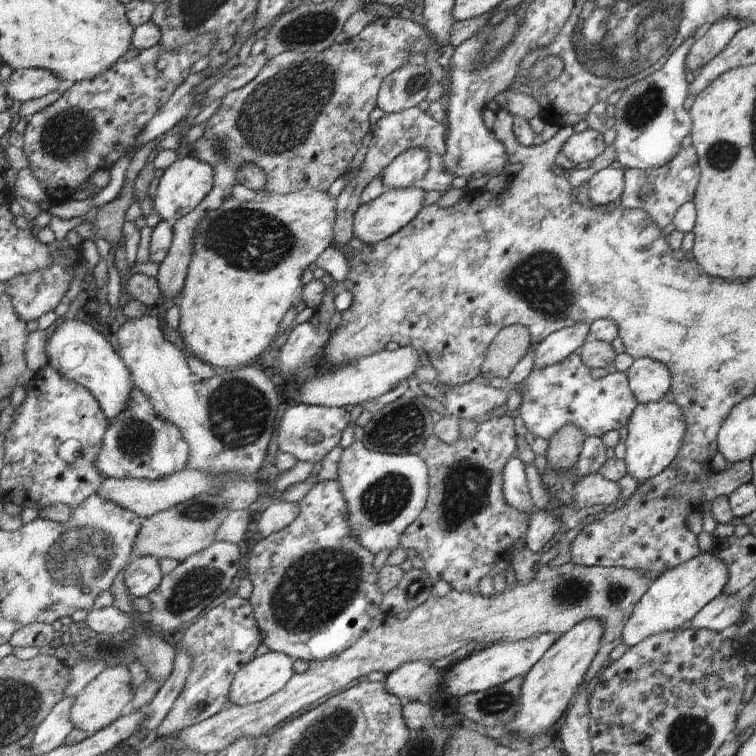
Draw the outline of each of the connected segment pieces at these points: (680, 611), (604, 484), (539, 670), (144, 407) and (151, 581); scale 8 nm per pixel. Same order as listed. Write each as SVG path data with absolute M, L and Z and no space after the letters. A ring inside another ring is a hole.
M711 548L699 551L693 558L663 571L651 580L643 596L635 603L623 625L622 642L630 647L659 631L679 629L683 622L691 620L708 602L722 593L727 575L727 565L714 555Z
M591 473L582 477L569 493L572 501L575 501L575 509L593 506L593 504L615 503L617 498L621 499L620 488L613 481L605 480L599 473Z
M584 618L560 635L554 644L543 653L539 662L528 672L522 684L522 707L517 718L508 726L516 737L534 737L545 733L565 712L569 698L577 690L577 684L584 677L593 656L599 650L603 625L599 619Z
M137 386L133 387L127 408L116 419L109 419L107 432L103 441L102 452L97 466L105 477L118 479L149 479L157 480L181 473L190 465L190 444L184 437L182 428L169 419L163 418L153 406L151 399Z
M141 557L125 568L125 580L130 594L134 597L147 598L150 592L157 590L164 575L157 557Z

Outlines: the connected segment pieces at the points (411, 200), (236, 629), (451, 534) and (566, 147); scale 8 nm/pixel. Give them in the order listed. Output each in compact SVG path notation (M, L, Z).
M413 185L404 189L389 189L369 204L362 204L354 222L354 234L367 245L377 244L405 228L423 210L425 189Z
M237 594L213 607L198 618L185 632L181 645L194 656L193 672L173 708L155 729L157 740L196 725L221 712L230 700L231 687L237 673L255 658L257 648L264 642L250 599Z
M497 411L480 420L474 439L463 437L457 444L443 442L437 435L431 435L420 455L430 466L430 498L421 516L402 534L401 544L414 548L425 564L425 570L432 581L445 580L452 589L481 594L480 582L493 570L495 562L519 541L524 541L530 529L530 516L511 506L503 490L503 467L513 458L517 450L515 422L508 412Z
M584 129L569 135L560 146L563 156L575 164L593 162L595 156L599 156L607 145L601 138L601 133L593 129Z

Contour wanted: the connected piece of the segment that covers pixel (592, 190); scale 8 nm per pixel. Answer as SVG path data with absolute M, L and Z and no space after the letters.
M612 165L596 171L585 184L586 196L596 205L611 204L624 189L624 169Z

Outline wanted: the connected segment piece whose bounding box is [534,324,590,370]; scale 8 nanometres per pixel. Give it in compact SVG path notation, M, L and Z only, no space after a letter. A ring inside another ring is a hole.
M578 324L566 329L556 330L536 348L534 370L542 369L565 360L566 356L577 352L578 348L590 337L588 326Z

